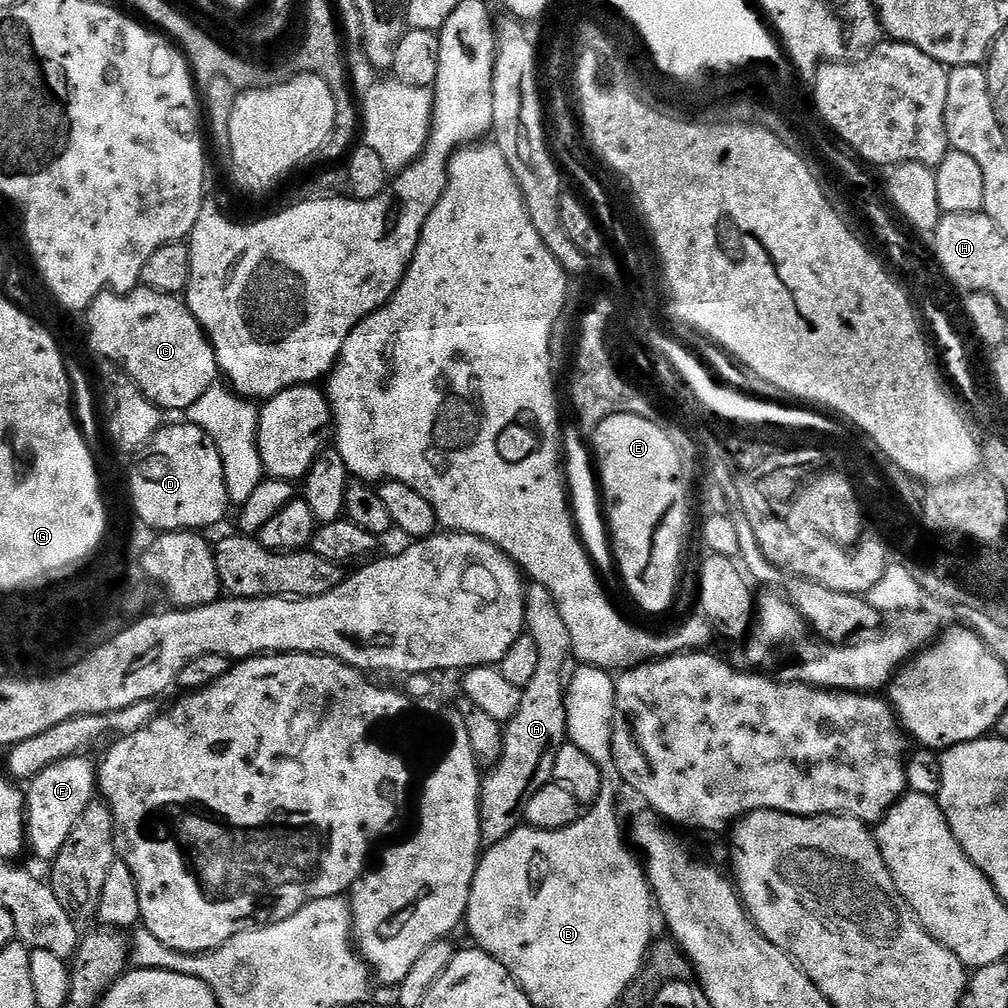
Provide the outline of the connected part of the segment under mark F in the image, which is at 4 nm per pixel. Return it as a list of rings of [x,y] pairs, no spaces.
[[[77,754],[54,762],[54,766],[46,766],[33,776],[26,788],[27,799],[27,847],[40,860],[51,862],[66,846],[66,838],[70,838],[70,830],[82,818],[86,806],[94,803],[98,792],[98,768],[87,760],[87,755]]]

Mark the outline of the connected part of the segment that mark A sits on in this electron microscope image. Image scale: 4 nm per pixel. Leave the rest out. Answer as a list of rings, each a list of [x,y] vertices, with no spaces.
[[[529,583],[524,589],[524,627],[526,635],[534,638],[538,649],[538,667],[534,673],[534,679],[530,686],[522,689],[522,706],[518,706],[518,714],[504,725],[504,745],[502,746],[502,758],[481,779],[480,782],[480,843],[491,846],[502,842],[521,827],[526,802],[542,790],[552,780],[554,770],[554,758],[558,758],[558,750],[566,742],[567,722],[566,706],[564,705],[564,689],[566,687],[566,671],[568,660],[572,656],[572,643],[570,642],[570,630],[566,630],[566,621],[558,611],[558,602],[554,602],[554,594],[546,590],[546,586]]]

